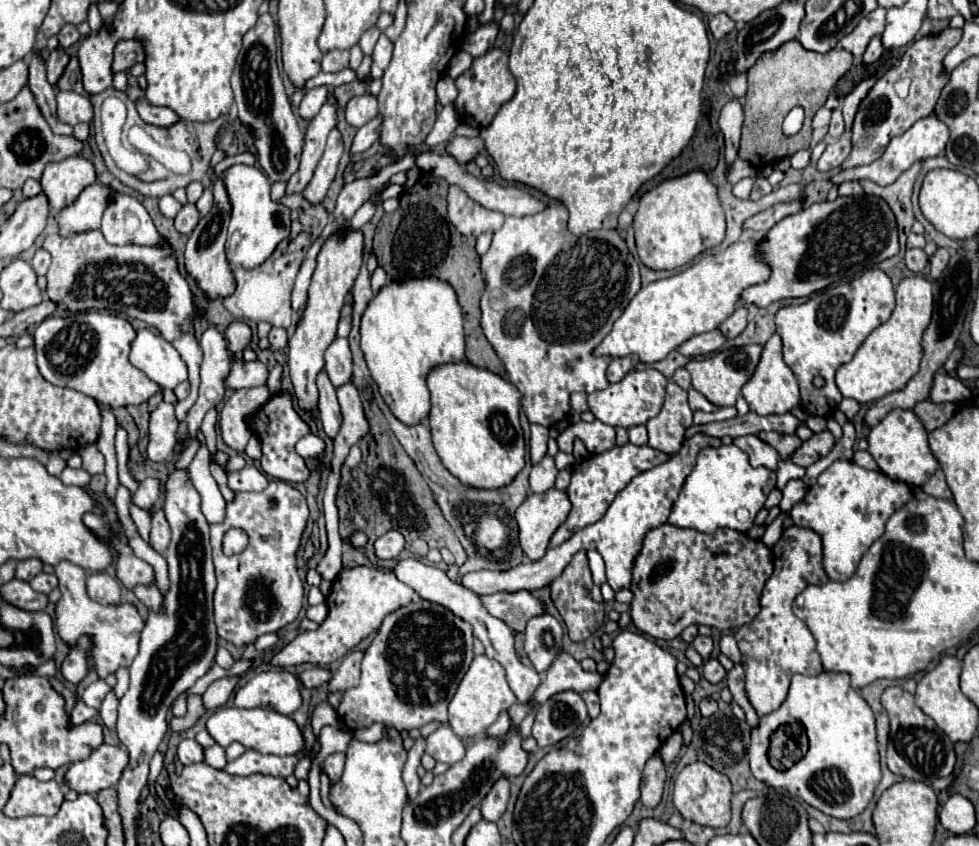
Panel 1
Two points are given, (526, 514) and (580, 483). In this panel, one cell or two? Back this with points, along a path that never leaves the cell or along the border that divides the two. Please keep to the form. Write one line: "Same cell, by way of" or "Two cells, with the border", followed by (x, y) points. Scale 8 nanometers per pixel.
Two cells, with the border (550, 546), (555, 531), (565, 522), (567, 515), (571, 512), (572, 505), (566, 491)

